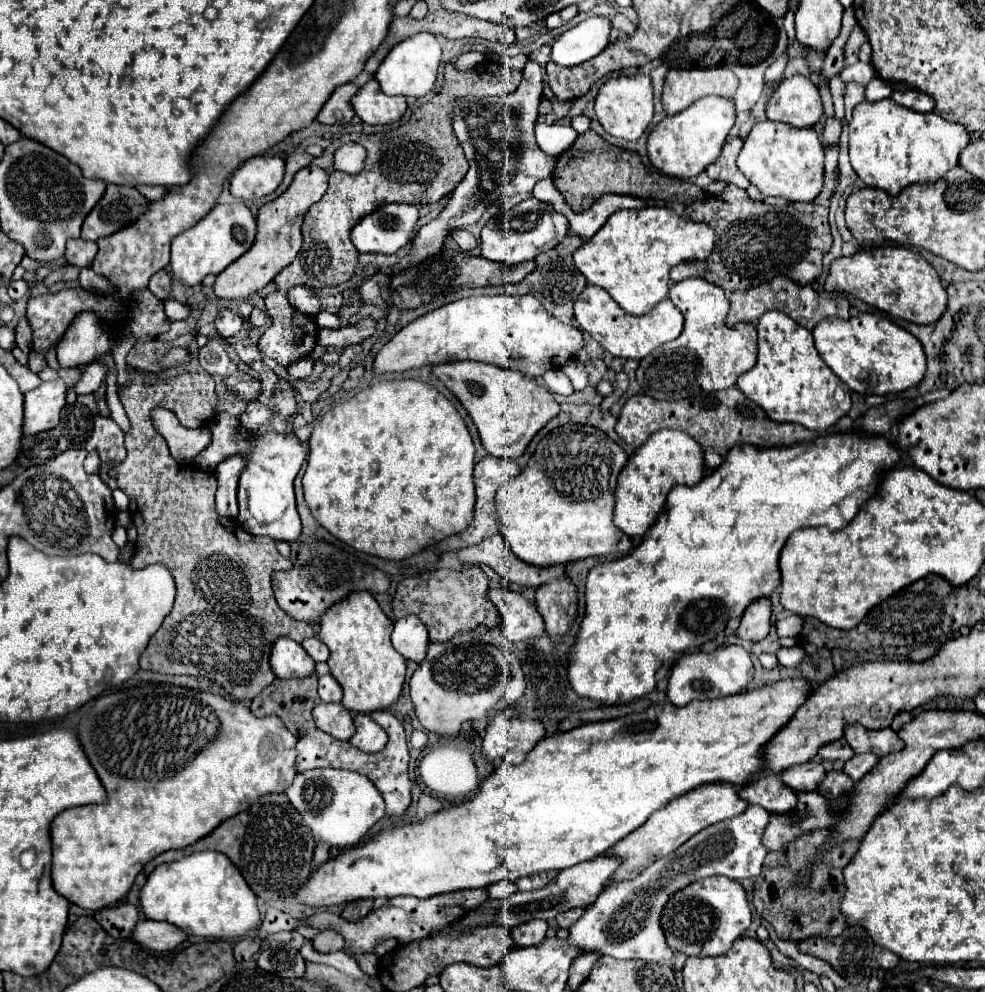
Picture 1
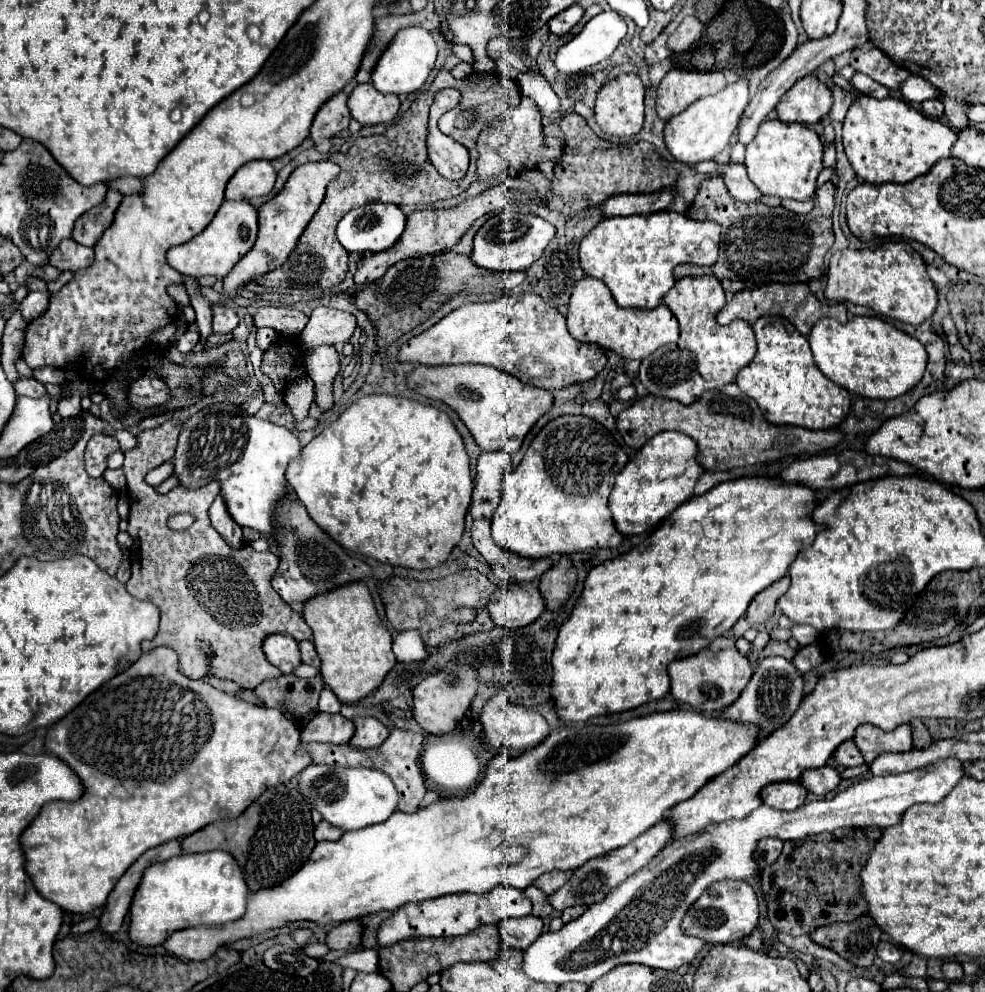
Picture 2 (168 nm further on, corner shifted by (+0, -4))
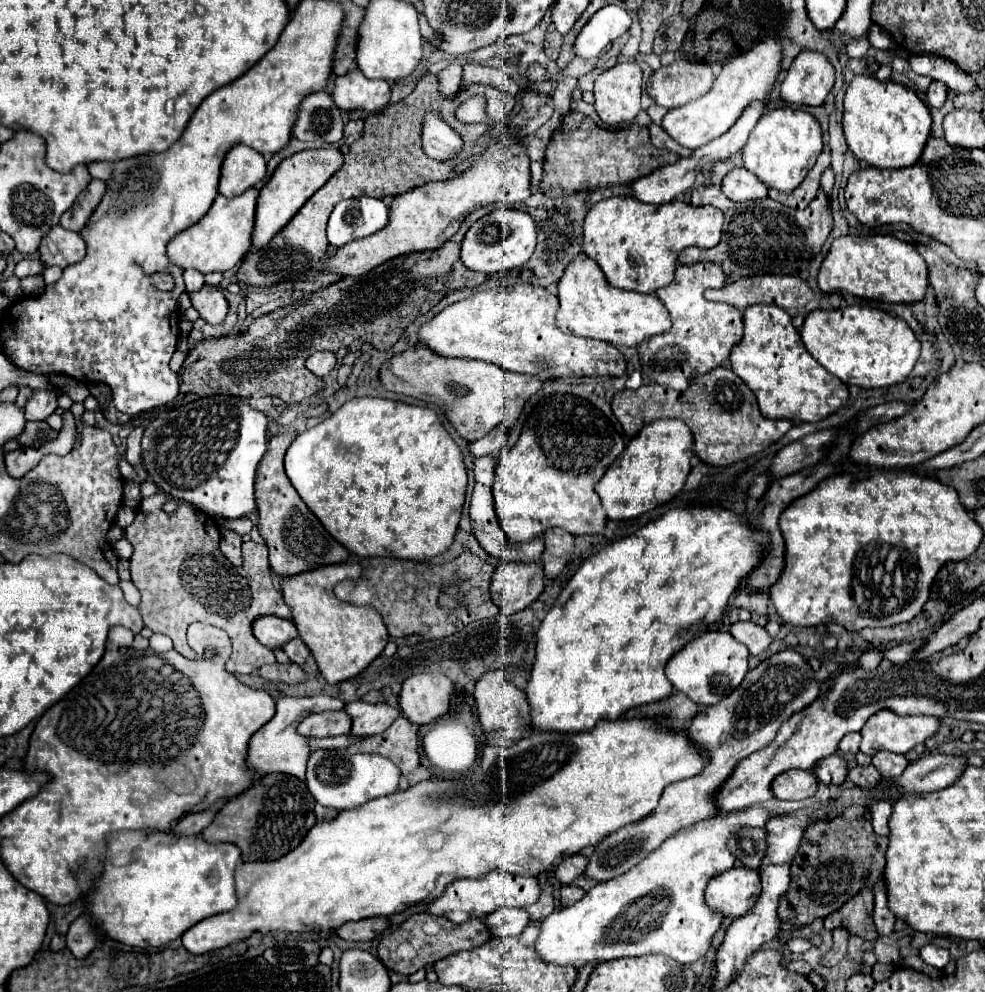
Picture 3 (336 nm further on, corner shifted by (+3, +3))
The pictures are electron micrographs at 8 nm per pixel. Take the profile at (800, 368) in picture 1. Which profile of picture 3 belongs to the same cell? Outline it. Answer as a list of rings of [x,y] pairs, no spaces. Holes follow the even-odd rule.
[[[750,305],[744,311],[744,335],[730,351],[730,365],[752,389],[768,419],[814,423],[835,413],[849,397],[848,387],[810,357],[788,313],[776,305]]]

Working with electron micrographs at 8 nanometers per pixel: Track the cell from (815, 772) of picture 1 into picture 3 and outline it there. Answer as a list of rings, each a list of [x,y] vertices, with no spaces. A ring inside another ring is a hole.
[[[830,755],[830,757],[820,759],[820,761],[814,765],[812,771],[814,771],[814,775],[816,775],[822,783],[826,783],[826,785],[830,785],[830,783],[834,783],[834,781],[836,781],[836,785],[842,785],[842,783],[846,781],[846,775],[848,775],[848,765],[846,765],[844,757],[840,757],[840,755]]]

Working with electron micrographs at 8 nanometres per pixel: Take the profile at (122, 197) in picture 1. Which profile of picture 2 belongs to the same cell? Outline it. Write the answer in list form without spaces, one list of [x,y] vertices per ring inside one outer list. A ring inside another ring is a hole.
[[[109,188],[107,198],[103,204],[87,210],[77,222],[73,230],[73,240],[83,246],[95,246],[97,240],[103,236],[103,232],[113,224],[115,210],[119,208],[123,200],[123,194],[115,188]]]

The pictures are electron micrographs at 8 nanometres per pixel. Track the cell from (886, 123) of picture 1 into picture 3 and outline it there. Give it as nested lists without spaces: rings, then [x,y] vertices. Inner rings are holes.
[[[856,75],[844,95],[844,135],[850,151],[870,167],[898,169],[918,161],[932,127],[932,117],[922,99],[894,81],[878,81],[872,75]]]

